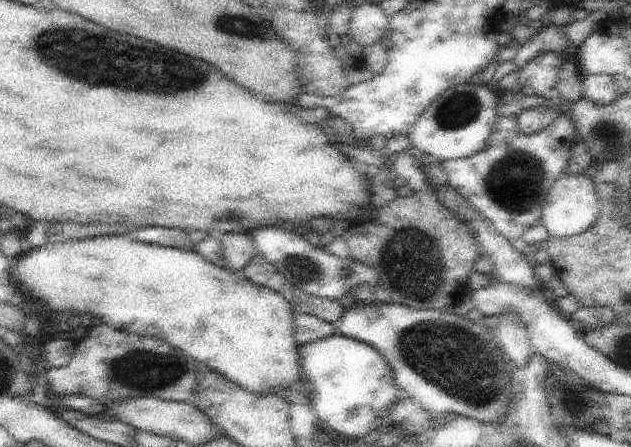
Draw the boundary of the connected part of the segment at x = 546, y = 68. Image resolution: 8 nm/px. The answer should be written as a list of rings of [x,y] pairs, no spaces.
[[[569,45],[563,53],[539,53],[523,69],[519,69],[521,85],[535,89],[539,97],[549,99],[555,105],[553,111],[543,111],[543,115],[519,115],[519,131],[523,135],[541,133],[559,113],[569,115],[569,103],[559,95],[557,81],[567,55],[573,51],[573,45]]]

